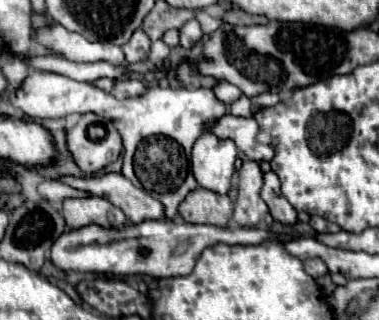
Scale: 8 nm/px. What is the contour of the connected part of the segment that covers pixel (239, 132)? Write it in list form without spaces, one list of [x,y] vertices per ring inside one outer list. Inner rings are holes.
[[[233,114],[221,116],[217,124],[205,126],[205,132],[213,132],[219,140],[233,140],[237,144],[237,150],[241,150],[247,158],[251,160],[271,160],[273,158],[273,148],[267,144],[257,142],[257,132],[259,126],[253,118],[239,118]]]

